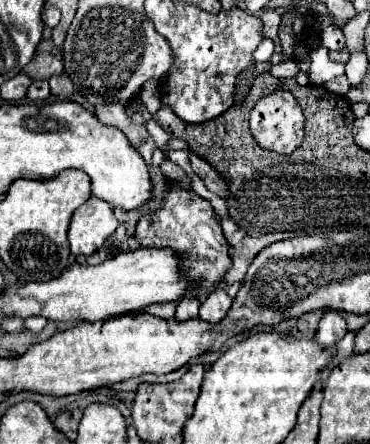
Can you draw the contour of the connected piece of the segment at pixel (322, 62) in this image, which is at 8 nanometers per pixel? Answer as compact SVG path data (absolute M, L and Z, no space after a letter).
M318 48L312 52L312 66L310 66L310 82L316 86L324 86L328 80L344 74L344 64L330 62L328 50Z

